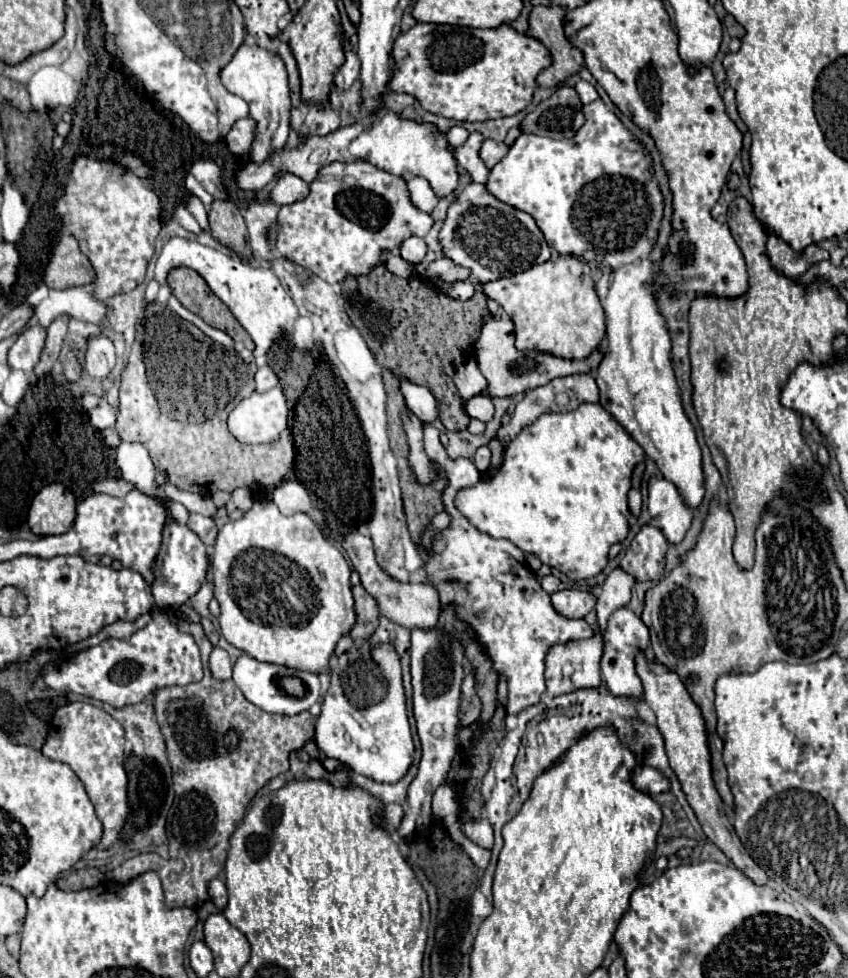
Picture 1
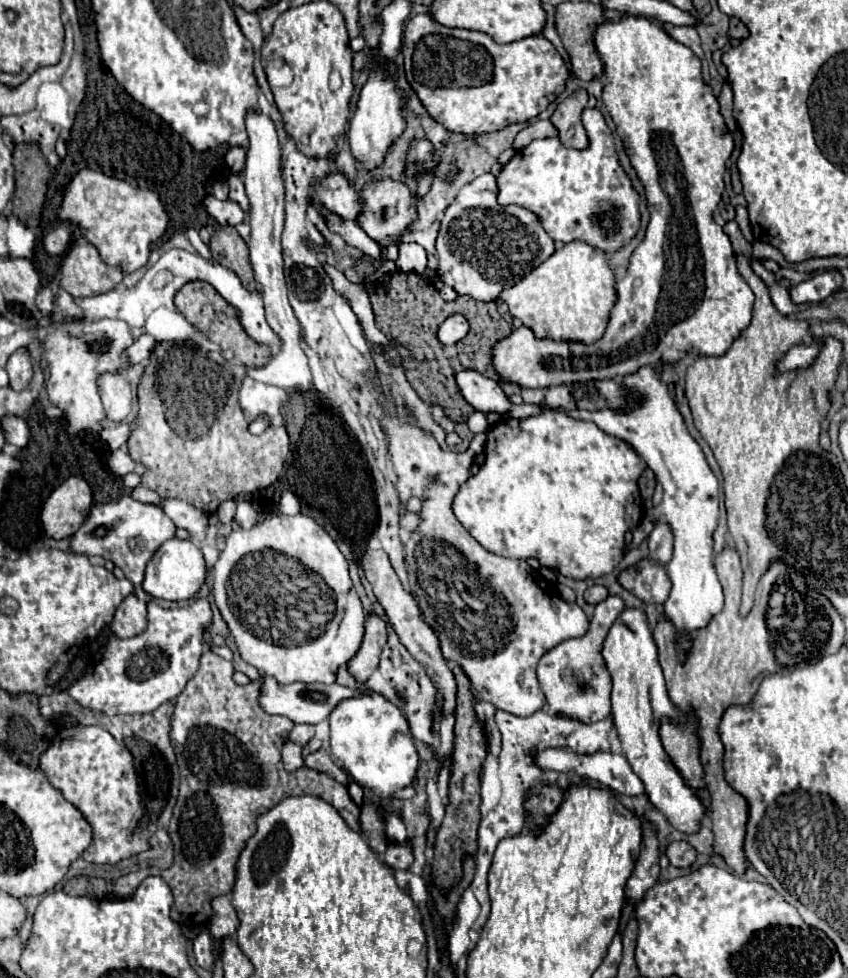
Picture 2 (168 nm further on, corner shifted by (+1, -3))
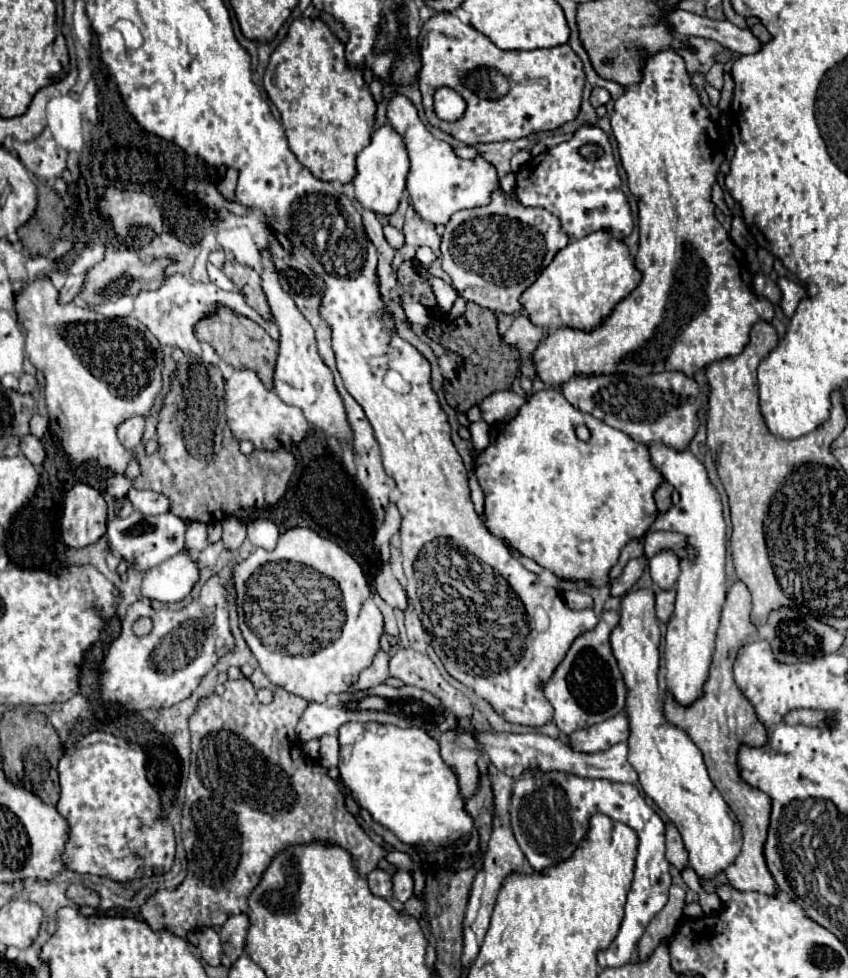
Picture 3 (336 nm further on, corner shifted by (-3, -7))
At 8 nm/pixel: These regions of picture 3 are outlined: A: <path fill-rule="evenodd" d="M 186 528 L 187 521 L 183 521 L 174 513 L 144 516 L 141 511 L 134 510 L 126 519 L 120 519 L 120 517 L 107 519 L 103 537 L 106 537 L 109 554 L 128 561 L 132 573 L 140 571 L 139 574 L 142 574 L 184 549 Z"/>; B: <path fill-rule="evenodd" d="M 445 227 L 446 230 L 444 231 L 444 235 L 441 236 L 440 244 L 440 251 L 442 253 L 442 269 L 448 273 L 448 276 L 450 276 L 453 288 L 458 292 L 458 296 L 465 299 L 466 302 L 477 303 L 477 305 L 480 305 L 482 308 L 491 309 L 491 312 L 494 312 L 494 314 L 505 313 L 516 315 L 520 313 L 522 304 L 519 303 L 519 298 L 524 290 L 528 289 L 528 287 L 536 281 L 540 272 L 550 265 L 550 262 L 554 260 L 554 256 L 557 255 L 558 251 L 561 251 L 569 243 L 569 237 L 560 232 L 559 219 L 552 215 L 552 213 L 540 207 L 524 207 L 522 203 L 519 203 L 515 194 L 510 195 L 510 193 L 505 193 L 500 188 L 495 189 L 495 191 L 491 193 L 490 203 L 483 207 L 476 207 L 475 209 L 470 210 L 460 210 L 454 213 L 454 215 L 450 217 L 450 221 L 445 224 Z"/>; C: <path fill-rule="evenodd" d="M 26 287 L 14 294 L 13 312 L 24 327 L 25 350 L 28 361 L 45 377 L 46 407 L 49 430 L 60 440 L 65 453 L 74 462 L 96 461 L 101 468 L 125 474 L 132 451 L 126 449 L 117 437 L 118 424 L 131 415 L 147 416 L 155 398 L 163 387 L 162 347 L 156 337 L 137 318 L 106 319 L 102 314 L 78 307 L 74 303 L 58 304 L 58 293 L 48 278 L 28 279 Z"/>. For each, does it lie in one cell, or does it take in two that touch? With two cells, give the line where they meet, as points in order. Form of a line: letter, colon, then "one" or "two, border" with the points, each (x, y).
A: one
B: one
C: one

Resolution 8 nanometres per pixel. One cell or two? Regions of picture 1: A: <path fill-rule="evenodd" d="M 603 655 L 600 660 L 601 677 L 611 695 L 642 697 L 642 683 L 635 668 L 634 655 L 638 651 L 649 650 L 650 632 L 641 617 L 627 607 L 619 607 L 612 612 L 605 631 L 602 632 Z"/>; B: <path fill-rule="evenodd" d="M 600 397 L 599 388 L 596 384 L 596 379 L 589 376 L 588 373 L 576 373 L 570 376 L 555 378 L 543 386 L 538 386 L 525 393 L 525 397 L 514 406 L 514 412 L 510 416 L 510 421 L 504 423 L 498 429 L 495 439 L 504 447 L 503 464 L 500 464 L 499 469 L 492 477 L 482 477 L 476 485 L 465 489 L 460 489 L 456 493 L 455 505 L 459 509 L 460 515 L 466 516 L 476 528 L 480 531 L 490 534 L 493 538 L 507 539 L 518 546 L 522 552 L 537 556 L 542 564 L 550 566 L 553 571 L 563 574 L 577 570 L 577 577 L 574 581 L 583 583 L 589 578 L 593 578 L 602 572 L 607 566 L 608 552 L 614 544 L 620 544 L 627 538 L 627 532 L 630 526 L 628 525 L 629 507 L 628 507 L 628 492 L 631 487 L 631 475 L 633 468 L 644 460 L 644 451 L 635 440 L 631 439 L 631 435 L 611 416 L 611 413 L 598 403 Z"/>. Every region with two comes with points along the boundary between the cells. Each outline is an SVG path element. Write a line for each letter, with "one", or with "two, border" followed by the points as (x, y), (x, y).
A: one
B: two, border (597, 403), (583, 402), (571, 411), (543, 413), (525, 426), (504, 447)

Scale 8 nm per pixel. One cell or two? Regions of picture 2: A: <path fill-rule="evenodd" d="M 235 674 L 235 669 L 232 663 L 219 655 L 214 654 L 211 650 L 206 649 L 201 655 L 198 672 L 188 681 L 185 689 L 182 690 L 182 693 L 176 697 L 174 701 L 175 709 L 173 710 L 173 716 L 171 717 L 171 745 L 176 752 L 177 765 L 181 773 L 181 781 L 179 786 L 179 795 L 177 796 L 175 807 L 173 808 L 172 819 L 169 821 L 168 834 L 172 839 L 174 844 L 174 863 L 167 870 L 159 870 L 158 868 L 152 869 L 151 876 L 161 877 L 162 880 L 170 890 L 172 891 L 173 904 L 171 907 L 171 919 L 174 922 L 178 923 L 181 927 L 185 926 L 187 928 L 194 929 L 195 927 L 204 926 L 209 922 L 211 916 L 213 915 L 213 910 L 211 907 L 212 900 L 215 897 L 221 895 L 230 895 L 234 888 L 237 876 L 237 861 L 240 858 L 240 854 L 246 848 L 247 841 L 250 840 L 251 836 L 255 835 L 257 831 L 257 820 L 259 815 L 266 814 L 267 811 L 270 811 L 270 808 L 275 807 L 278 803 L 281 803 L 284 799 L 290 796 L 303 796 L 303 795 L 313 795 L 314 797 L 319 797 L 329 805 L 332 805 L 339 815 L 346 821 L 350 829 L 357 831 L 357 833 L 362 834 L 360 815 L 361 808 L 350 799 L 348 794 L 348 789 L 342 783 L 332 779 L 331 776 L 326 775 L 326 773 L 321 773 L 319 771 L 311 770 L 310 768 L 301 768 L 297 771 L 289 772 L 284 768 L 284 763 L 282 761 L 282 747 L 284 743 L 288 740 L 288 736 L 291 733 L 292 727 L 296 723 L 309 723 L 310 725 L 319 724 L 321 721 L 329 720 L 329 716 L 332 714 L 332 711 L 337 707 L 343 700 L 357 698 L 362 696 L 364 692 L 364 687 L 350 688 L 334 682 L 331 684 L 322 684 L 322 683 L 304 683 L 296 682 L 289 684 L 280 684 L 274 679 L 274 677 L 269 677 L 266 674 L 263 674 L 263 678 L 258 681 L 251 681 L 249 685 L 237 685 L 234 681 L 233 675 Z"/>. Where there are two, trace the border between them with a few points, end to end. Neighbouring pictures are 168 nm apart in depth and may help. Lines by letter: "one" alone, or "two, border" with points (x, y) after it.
A: two, border (262, 679), (262, 687), (258, 695), (259, 704), (267, 712), (282, 714), (295, 723)

